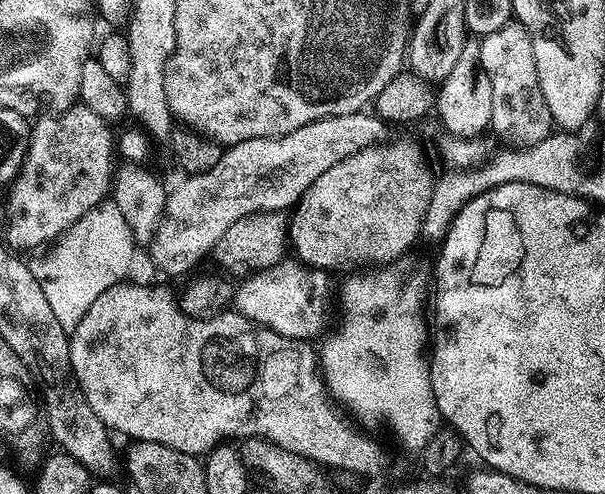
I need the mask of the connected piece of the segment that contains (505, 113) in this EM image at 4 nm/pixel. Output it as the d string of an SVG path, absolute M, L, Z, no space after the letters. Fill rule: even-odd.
M517 21L504 25L504 29L496 29L496 33L481 36L478 43L480 49L480 65L482 71L488 73L488 81L492 81L492 121L491 132L495 131L510 149L531 147L536 141L544 141L556 127L552 117L552 109L548 109L548 101L544 101L544 89L540 89L540 77L536 73L536 53L532 53L532 37L528 37L528 29Z

